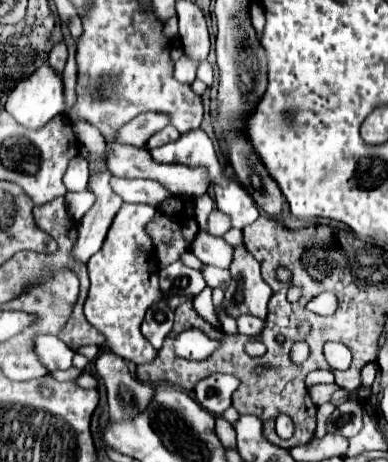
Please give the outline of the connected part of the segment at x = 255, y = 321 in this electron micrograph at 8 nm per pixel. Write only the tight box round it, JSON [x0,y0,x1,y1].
[237,315,263,337]

